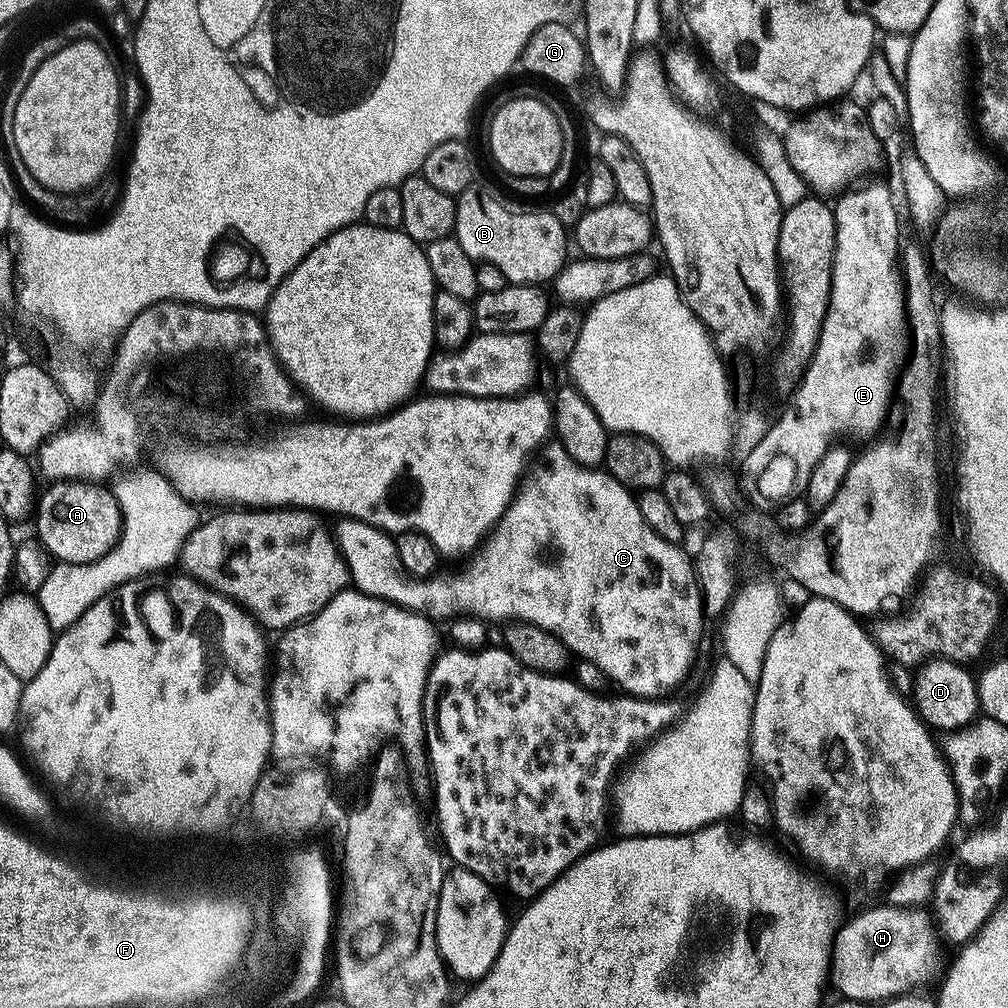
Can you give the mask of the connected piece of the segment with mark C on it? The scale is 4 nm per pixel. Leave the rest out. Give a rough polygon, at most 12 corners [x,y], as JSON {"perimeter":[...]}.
{"perimeter":[[543,445],[445,576],[341,519],[355,591],[519,622],[664,698],[704,636],[683,547]]}

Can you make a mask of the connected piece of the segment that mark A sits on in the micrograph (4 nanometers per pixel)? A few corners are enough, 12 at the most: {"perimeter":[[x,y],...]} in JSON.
{"perimeter":[[52,482],[35,535],[67,565],[93,563],[121,536],[100,482]]}

